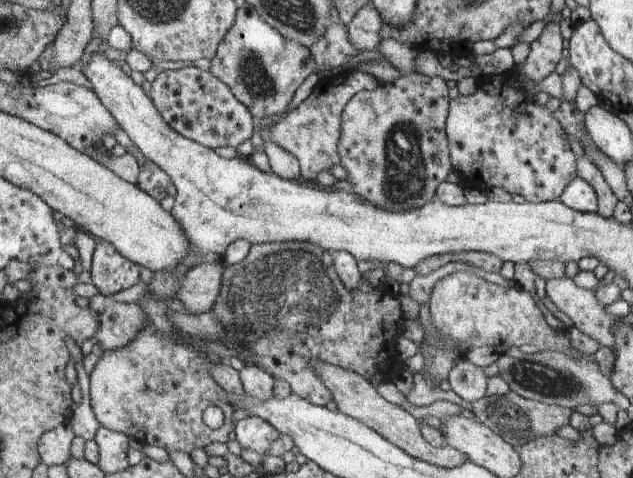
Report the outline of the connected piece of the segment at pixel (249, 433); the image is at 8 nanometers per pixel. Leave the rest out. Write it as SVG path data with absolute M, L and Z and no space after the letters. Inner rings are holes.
M248 416L238 421L235 432L234 439L242 448L251 449L263 456L281 434L271 423L268 423L268 420L259 416Z

